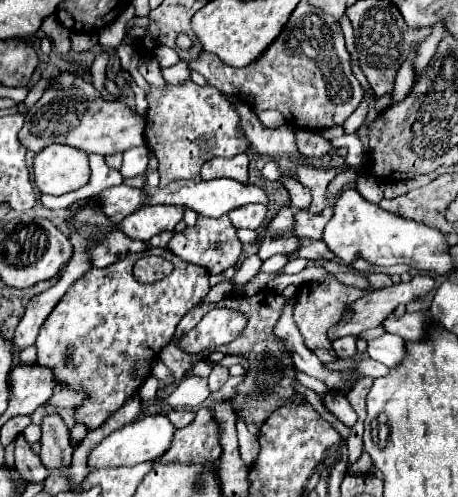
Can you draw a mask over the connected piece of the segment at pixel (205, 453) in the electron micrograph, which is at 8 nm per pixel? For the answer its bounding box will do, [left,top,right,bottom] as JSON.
[161,407,221,461]

